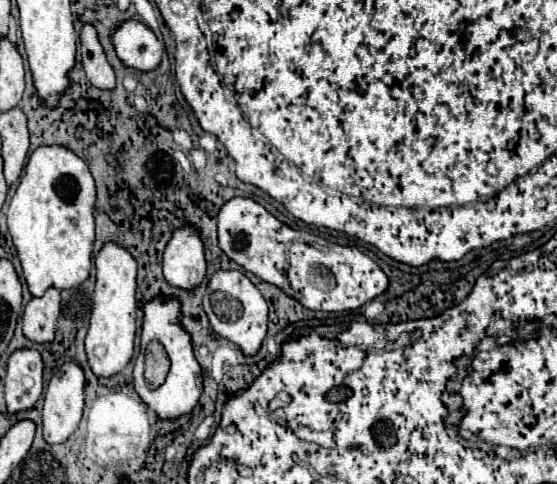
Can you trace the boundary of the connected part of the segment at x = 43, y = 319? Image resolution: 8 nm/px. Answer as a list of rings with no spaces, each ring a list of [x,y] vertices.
[[[48,289],[44,297],[32,299],[22,315],[24,337],[34,343],[52,343],[56,333],[56,319],[60,315],[60,291]]]

